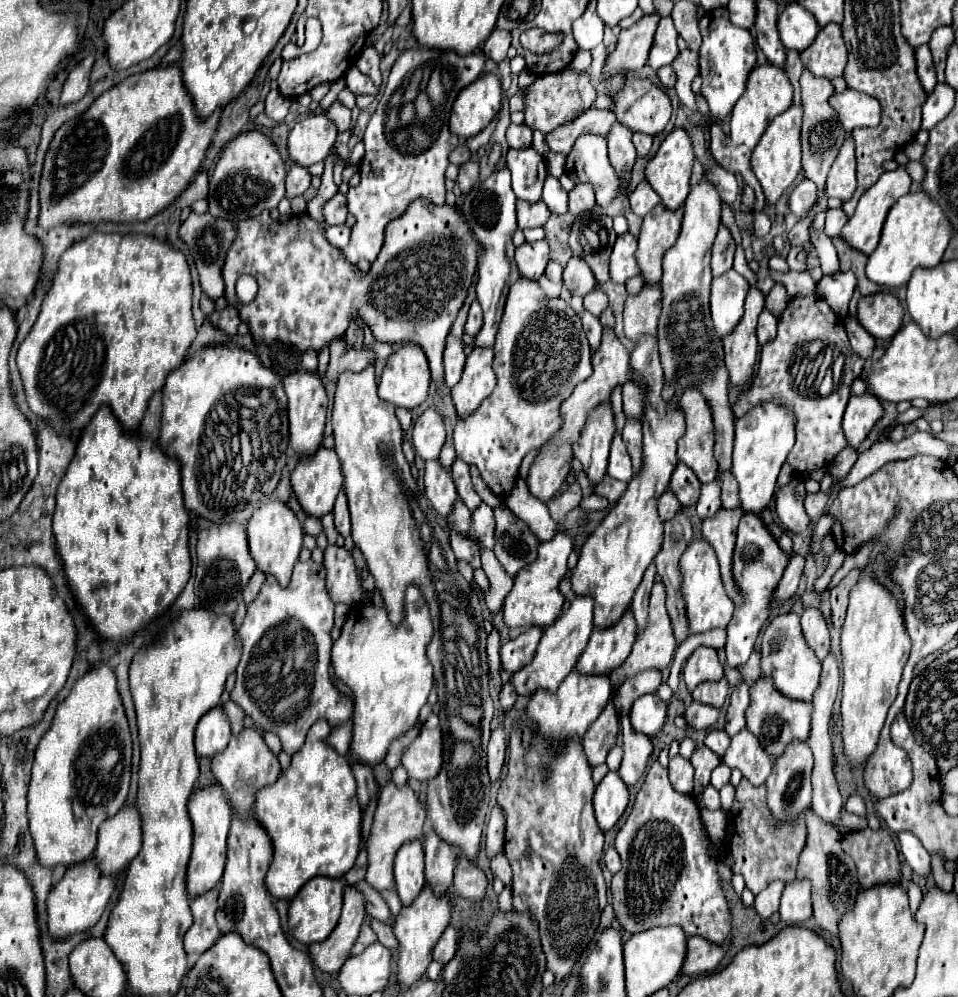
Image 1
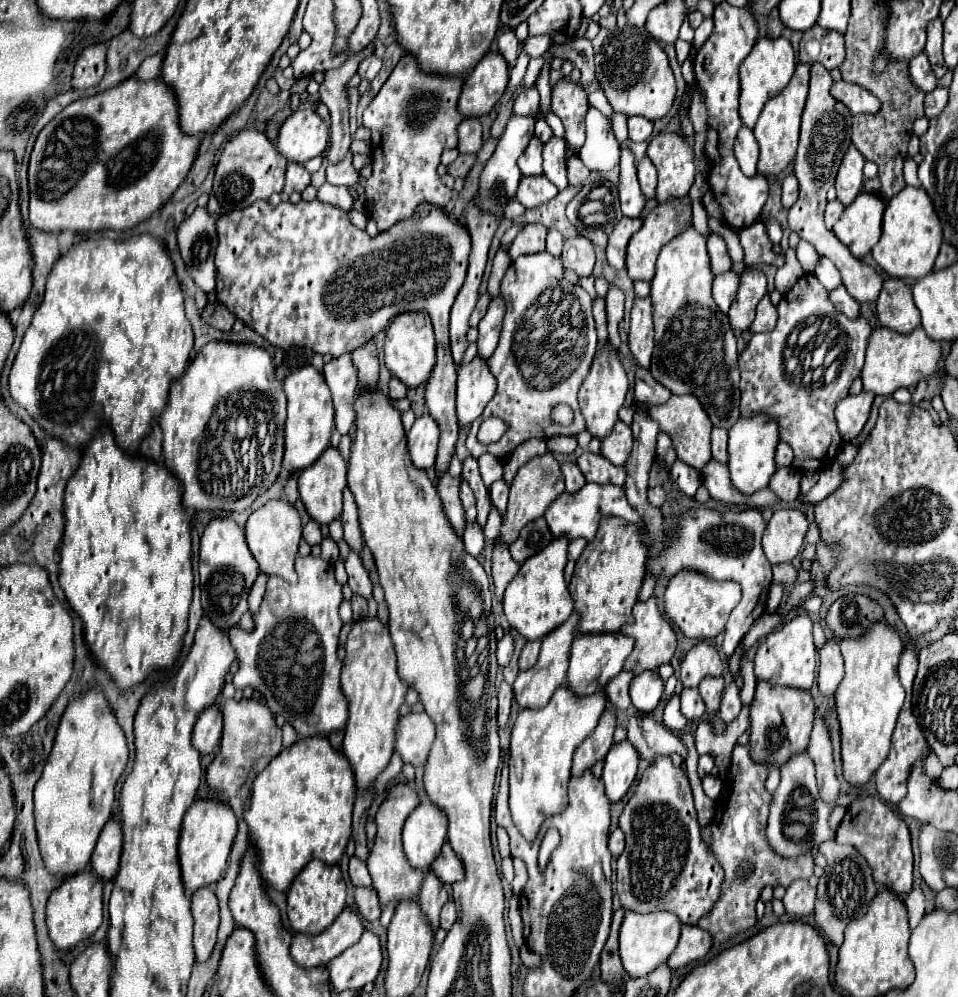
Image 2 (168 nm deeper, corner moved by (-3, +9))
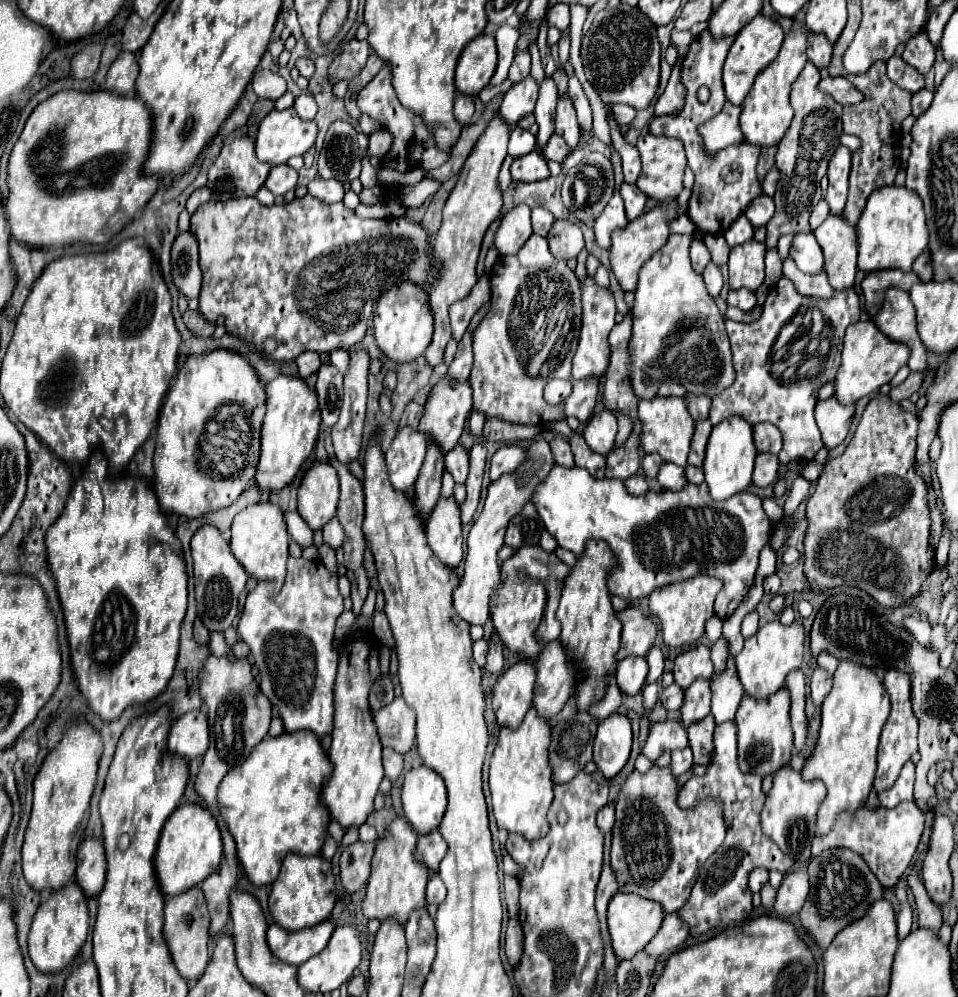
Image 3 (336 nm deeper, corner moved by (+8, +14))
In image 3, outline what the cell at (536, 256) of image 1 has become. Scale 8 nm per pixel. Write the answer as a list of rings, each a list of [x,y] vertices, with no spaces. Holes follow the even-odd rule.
[[[520,204],[504,214],[502,224],[496,232],[494,244],[500,252],[500,256],[508,256],[508,254],[516,254],[530,236],[532,236],[530,208]]]

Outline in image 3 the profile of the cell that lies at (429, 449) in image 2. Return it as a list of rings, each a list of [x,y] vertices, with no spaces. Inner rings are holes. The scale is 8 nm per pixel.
[[[404,426],[386,450],[386,466],[396,490],[408,492],[420,472],[426,452],[426,434],[416,428]]]

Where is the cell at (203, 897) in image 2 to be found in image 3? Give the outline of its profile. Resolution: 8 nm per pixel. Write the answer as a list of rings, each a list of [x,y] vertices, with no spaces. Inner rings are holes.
[[[198,886],[190,888],[178,896],[166,898],[164,936],[170,946],[170,954],[172,954],[172,960],[178,968],[178,972],[188,980],[198,980],[210,962],[208,944],[206,944],[208,926],[210,926],[210,922],[208,922],[208,914],[206,914],[206,902],[202,902],[202,890]]]

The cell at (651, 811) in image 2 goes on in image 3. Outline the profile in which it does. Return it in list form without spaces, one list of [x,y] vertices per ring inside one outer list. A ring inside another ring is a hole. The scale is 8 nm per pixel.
[[[652,764],[648,772],[634,770],[622,784],[620,794],[616,798],[616,826],[612,830],[612,854],[610,866],[616,874],[616,882],[622,892],[636,894],[654,902],[660,902],[664,912],[678,912],[692,892],[692,886],[698,878],[698,868],[720,848],[726,836],[722,808],[720,804],[706,800],[704,806],[694,810],[684,810],[678,806],[678,778],[670,768],[662,768]]]

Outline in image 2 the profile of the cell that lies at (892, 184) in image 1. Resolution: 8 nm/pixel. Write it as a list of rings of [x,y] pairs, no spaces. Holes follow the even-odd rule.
[[[859,193],[833,225],[833,233],[843,245],[849,247],[855,259],[863,259],[879,241],[883,209],[885,203],[881,197]]]

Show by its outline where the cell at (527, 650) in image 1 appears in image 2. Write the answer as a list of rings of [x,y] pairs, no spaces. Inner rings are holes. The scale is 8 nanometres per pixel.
[[[505,635],[499,643],[497,643],[497,663],[501,667],[505,667],[513,657],[513,637]]]

